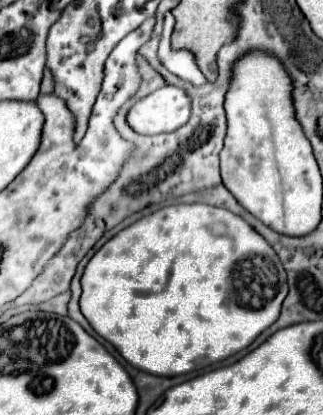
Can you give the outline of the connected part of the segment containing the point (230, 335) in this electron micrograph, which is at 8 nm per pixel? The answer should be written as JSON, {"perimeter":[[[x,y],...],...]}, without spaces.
{"perimeter":[[[192,203],[162,207],[114,235],[86,265],[80,309],[94,331],[110,341],[132,367],[174,377],[246,349],[278,319],[286,295],[286,271],[258,231],[226,209]]]}

